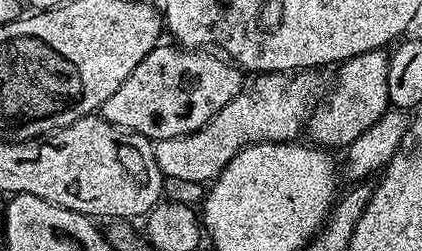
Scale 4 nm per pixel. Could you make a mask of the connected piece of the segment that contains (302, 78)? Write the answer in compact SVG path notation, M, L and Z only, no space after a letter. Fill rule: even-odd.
M303 69L295 71L293 73L262 73L243 86L240 93L236 93L236 97L232 97L232 101L228 101L228 105L224 105L224 109L220 109L220 113L216 113L211 117L199 131L193 131L191 135L177 135L176 137L168 137L167 139L160 139L154 143L154 152L156 153L156 165L160 165L163 176L167 180L179 179L182 183L203 183L203 185L209 184L215 179L216 176L222 172L228 165L228 161L232 161L232 157L236 157L236 153L240 153L246 147L251 147L254 143L284 143L287 141L294 141L299 138L298 135L303 134L304 128L310 122L310 114L313 113L316 104L323 98L324 86L322 87L322 75L323 72L318 69Z

